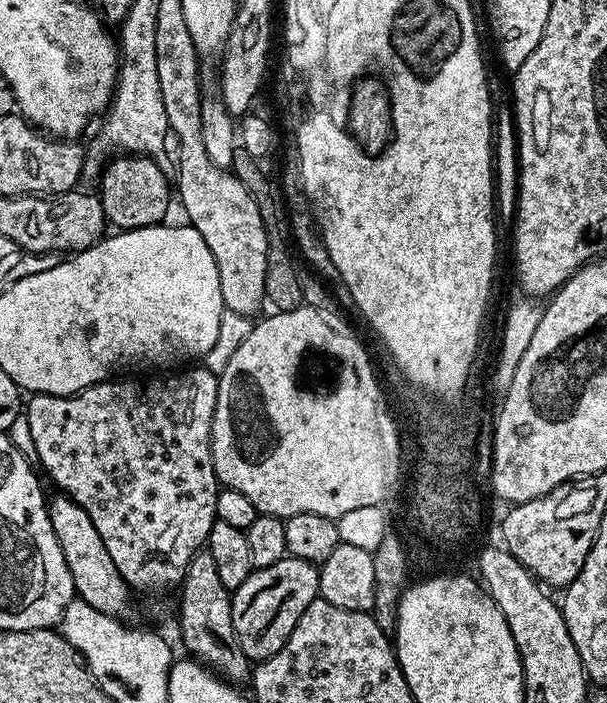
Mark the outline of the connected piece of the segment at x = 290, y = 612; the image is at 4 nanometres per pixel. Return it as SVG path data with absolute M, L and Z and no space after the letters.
M287 555L283 560L274 562L274 566L253 570L250 578L232 592L234 634L249 661L259 662L278 654L294 626L298 626L298 618L302 618L306 606L318 599L319 594L319 567L305 560Z

